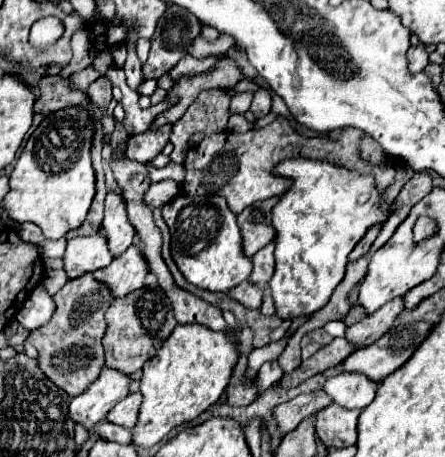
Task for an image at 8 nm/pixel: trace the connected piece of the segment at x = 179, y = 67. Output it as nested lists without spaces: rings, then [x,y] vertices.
[[[187,54],[169,72],[174,81],[178,81],[181,76],[195,76],[201,72],[206,72],[217,63],[216,56],[208,56],[204,59],[196,59]]]

